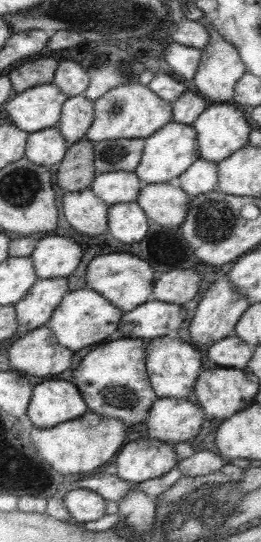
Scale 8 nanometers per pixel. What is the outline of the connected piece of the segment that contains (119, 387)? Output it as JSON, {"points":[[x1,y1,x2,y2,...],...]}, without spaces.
{"points":[[138,337,112,340,94,348,80,366,74,370,74,384,81,392,87,407,99,415,124,420,127,425,137,425,148,418,150,407,157,399,145,365,147,340]]}

